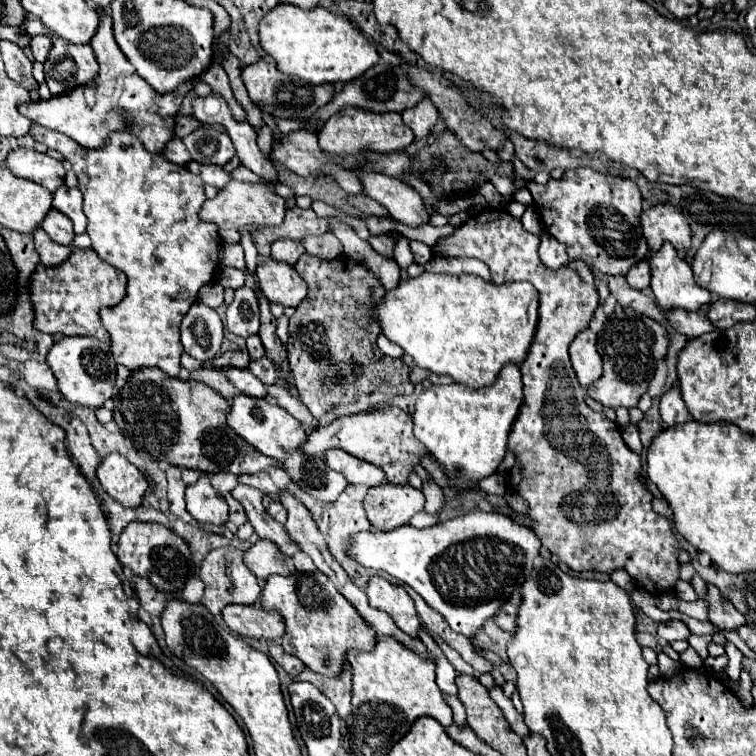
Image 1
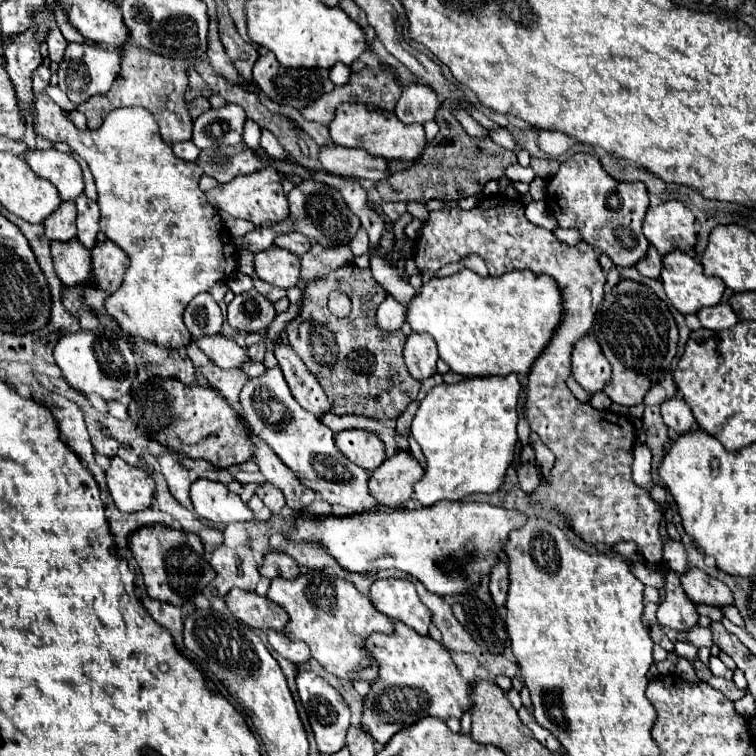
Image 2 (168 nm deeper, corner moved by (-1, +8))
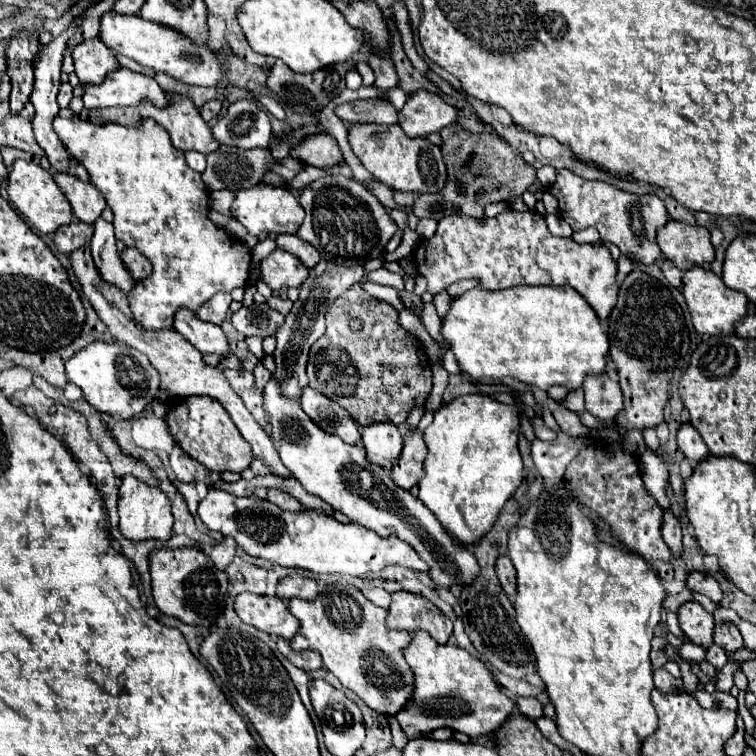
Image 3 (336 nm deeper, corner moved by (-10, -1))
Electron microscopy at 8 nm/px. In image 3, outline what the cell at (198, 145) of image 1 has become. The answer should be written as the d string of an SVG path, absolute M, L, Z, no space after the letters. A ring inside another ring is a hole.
M242 99L228 107L226 115L218 119L212 127L212 135L220 145L254 149L268 147L272 137L270 119L264 109L260 109L254 101Z

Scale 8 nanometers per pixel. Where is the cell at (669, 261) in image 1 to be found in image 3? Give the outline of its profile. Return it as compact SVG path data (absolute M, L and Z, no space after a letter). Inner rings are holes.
M690 267L684 273L682 293L686 299L686 305L692 315L692 323L698 333L706 335L730 335L734 331L734 323L746 315L746 295L740 295L738 291L732 291L724 285L724 281L714 275L712 271L704 271L702 267Z

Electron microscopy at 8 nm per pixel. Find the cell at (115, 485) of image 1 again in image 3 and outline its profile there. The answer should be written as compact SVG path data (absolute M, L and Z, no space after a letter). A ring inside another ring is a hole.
M126 475L120 483L120 501L118 501L118 515L120 515L120 533L132 541L144 539L168 539L172 535L172 511L168 497L152 485L138 481L132 475Z

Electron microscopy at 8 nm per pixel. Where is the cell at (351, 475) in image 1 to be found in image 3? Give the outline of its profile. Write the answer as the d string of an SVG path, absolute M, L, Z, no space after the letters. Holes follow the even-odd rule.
M374 423L362 431L362 443L370 463L390 469L402 451L400 429L390 423Z

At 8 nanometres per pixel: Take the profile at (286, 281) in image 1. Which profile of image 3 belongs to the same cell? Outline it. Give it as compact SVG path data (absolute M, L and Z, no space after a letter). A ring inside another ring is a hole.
M274 249L262 263L260 263L262 281L272 289L300 289L304 279L308 279L308 267L304 267L296 257L292 257L288 251Z

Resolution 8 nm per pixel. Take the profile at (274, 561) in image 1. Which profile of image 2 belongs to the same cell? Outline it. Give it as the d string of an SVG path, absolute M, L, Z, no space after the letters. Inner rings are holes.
M269 552L265 556L265 562L263 566L259 568L261 570L261 576L265 578L277 578L277 576L283 576L283 578L297 578L299 576L299 566L293 558L289 558L287 554L281 554L281 552Z

